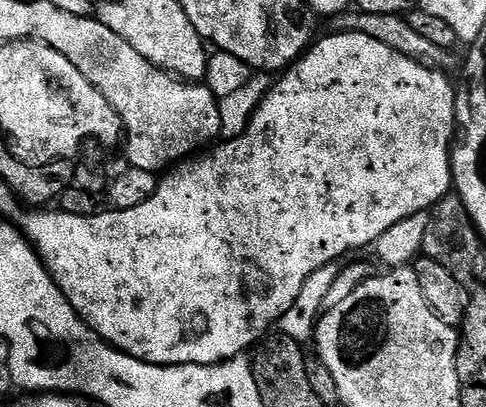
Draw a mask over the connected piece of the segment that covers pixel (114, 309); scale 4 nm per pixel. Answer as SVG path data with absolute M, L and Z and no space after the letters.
M357 30L332 32L329 38L322 38L313 41L312 45L287 70L283 71L281 78L284 79L281 82L279 79L273 85L272 89L268 91L267 96L262 100L262 104L254 112L254 116L250 120L246 132L242 132L242 136L229 138L223 143L225 146L220 146L221 144L213 145L207 152L201 153L199 156L189 157L187 160L179 163L175 169L165 173L157 181L154 196L150 196L150 200L146 200L146 204L138 204L138 208L130 208L129 210L113 210L108 208L105 209L105 214L92 214L89 218L84 214L59 214L58 211L52 210L56 208L36 208L28 212L32 214L24 214L21 216L20 222L18 221L18 229L24 233L25 238L36 249L36 253L40 255L40 259L44 262L44 267L48 269L50 276L58 284L58 288L62 288L66 300L72 302L74 312L78 312L78 316L82 321L99 338L103 338L108 345L113 346L116 350L120 350L123 354L128 354L131 358L137 358L155 366L213 366L219 362L231 362L239 359L243 355L240 354L243 350L250 349L249 351L251 351L271 331L268 329L271 326L273 329L279 323L280 317L292 307L294 300L298 300L298 292L302 292L302 284L310 275L318 272L318 268L339 263L341 261L339 258L347 250L360 250L363 246L371 247L378 240L378 236L382 236L382 232L386 232L386 228L394 228L394 224L398 224L398 220L406 220L406 216L414 216L423 210L431 211L432 207L437 202L441 202L453 189L452 147L454 145L454 135L458 130L456 124L457 91L454 89L454 82L452 86L451 80L448 79L449 75L443 70L434 70L430 66L423 66L422 63L415 62L410 56L402 56L402 52L394 52L394 48L386 48L386 44L382 44L382 40L374 40L374 36L360 34Z

